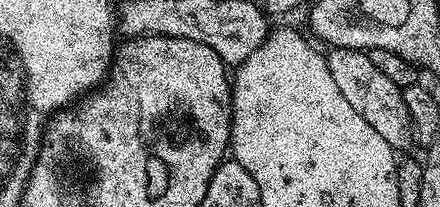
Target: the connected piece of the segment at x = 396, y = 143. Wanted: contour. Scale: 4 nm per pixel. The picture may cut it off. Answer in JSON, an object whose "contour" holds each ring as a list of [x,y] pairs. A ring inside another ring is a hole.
{"contour":[[[330,48],[327,53],[331,79],[335,79],[335,87],[339,87],[343,99],[387,139],[389,146],[394,151],[401,151],[415,141],[413,122],[410,121],[407,107],[404,105],[402,86],[391,83],[375,63],[371,63],[368,52],[360,49],[334,49]]]}

